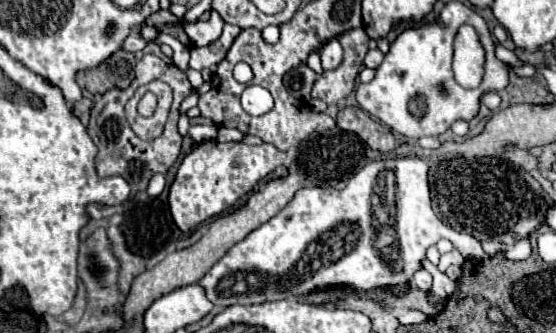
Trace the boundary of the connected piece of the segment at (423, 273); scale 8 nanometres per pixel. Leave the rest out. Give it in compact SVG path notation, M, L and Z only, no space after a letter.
M424 269L415 272L413 281L416 287L422 291L429 291L433 284L433 278L431 274Z

